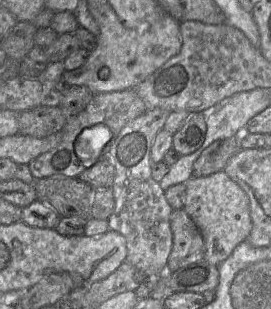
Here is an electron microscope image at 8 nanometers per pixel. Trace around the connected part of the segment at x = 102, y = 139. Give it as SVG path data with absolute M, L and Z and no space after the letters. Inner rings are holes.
M103 124L86 128L75 140L75 154L82 161L88 159L88 161L95 163L103 157L104 148L109 144L112 138L113 134L111 130Z

